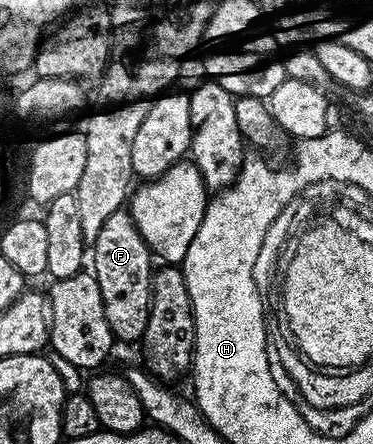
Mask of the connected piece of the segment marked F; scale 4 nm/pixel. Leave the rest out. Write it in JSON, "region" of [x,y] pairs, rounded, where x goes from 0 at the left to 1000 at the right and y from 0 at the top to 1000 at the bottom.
{"region":[[[335,468],[316,471],[279,500],[268,529],[247,545],[247,613],[268,637],[268,667],[279,673],[279,712],[300,736],[308,770],[378,770],[386,736],[397,736],[402,649],[413,626],[416,590],[402,559],[386,547],[365,502]]]}

